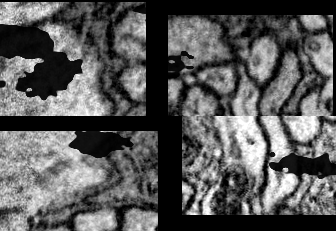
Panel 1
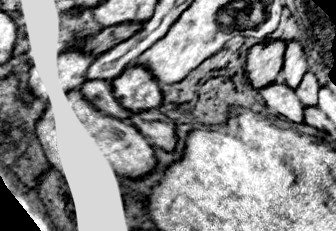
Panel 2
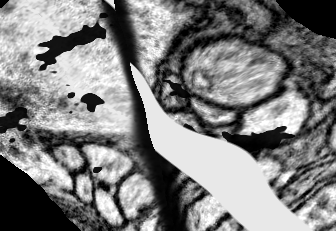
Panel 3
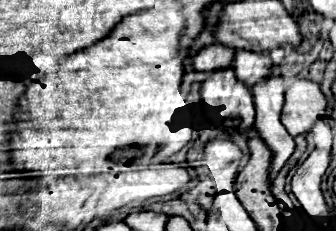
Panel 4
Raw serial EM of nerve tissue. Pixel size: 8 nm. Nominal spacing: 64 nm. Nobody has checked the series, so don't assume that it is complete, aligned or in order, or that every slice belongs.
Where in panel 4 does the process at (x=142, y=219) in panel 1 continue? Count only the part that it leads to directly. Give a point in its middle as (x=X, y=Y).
(x=179, y=228)

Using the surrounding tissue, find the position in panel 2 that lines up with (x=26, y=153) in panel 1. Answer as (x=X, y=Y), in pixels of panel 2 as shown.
(x=283, y=205)

